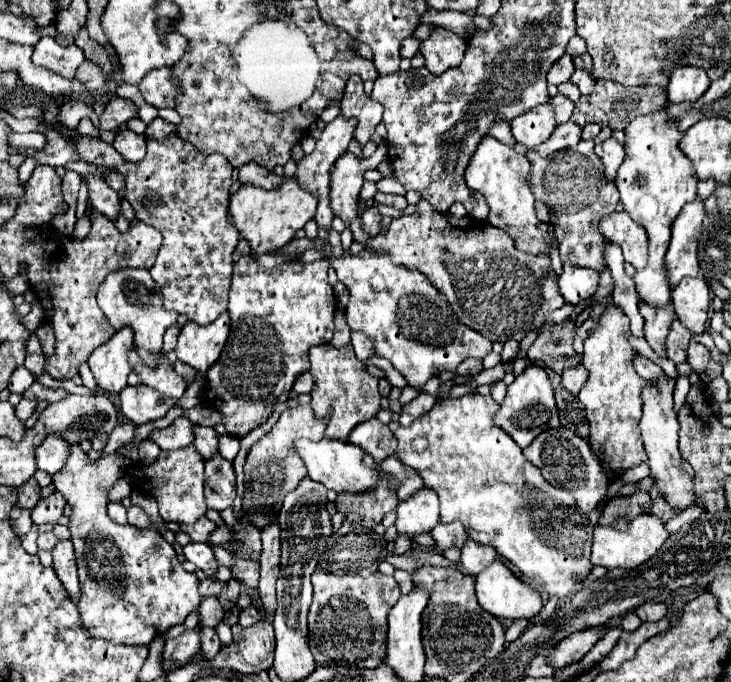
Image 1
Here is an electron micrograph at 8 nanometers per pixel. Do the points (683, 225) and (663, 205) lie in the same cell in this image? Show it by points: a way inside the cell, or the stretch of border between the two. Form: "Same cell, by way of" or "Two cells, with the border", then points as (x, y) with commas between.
Two cells, with the border (672, 289), (665, 263), (666, 252), (671, 240), (671, 227), (678, 214), (682, 211), (682, 208), (697, 197)

